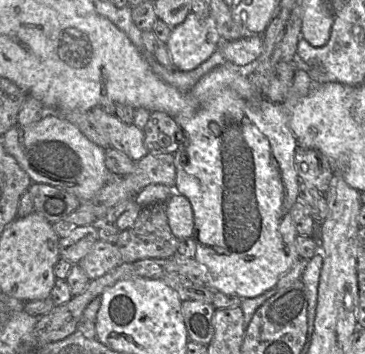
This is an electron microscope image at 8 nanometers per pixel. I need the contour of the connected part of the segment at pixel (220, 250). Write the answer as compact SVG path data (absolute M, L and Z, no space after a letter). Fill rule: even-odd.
M297 56L295 58L295 67L296 65L298 66L298 69L295 72L294 75L294 80L293 84L291 87L291 90L288 94L288 97L286 101L282 104L279 103L274 103L263 97L263 95L260 93L259 89L252 83L251 77L252 77L252 72L249 68L240 68L239 66L233 65L231 63L225 63L221 66L218 66L205 74L203 77L201 77L195 85L188 91L193 100L197 104L197 111L195 114L191 117L182 117L182 116L175 116L174 118L176 119L177 123L179 124L180 128L182 129L184 133L184 138L181 143L179 143L179 147L177 151L174 153L175 159L175 167L176 167L176 181L175 181L175 186L174 186L174 191L176 193L179 193L183 196L185 196L191 203L193 214L194 214L194 232L193 232L193 240L196 243L196 254L195 254L195 259L202 264L206 269L207 269L207 274L206 274L206 286L210 288L211 290L215 292L222 292L225 294L234 294L239 296L240 298L255 298L263 293L265 293L267 290L273 288L276 286L279 278L284 275L288 270L290 270L298 260L300 260L299 255L297 253L296 249L296 237L297 237L297 231L295 228L295 225L293 223L292 217L291 217L291 209L293 205L299 200L298 195L299 195L299 183L300 183L300 178L298 176L297 168L296 168L296 163L295 163L295 154L296 154L296 148L298 147L297 139L293 132L290 129L289 126L289 121L290 121L290 113L293 108L293 106L296 104L296 102L301 99L302 97L305 97L308 95L315 86L321 85L321 84L316 84L309 76L309 73L307 71L307 66L305 64L301 64L297 60Z

